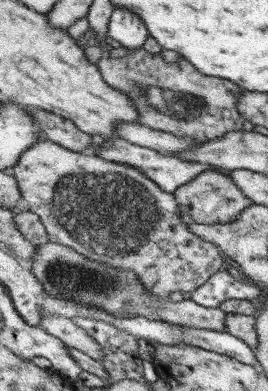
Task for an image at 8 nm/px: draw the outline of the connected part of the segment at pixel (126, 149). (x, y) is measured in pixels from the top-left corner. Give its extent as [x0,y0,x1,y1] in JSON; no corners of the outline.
[91,138,232,193]

